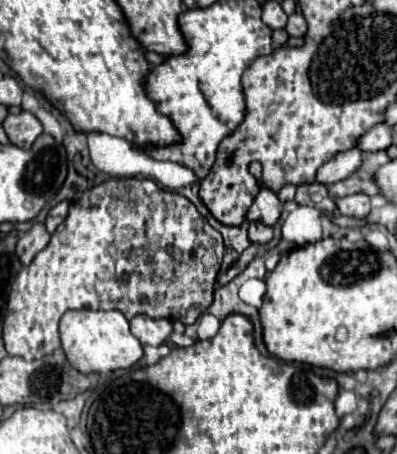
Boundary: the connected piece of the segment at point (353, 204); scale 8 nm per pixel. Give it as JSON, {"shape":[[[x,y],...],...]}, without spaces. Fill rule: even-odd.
{"shape":[[[359,193],[359,195],[349,195],[349,197],[339,197],[335,201],[337,209],[341,215],[347,215],[347,217],[367,217],[371,207],[369,207],[369,197]]]}

